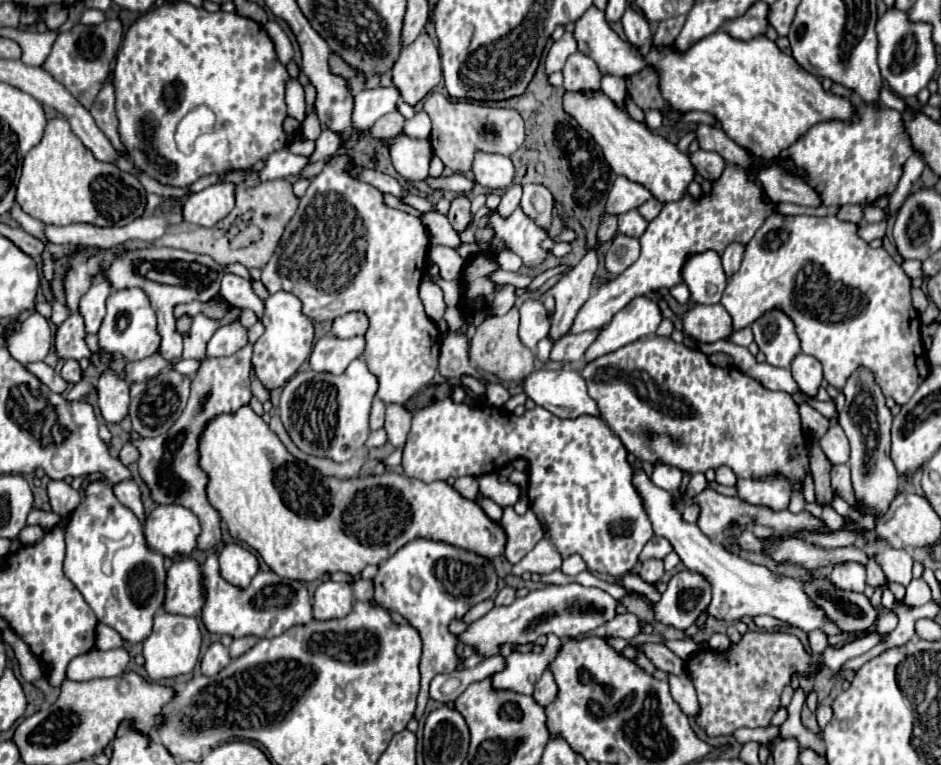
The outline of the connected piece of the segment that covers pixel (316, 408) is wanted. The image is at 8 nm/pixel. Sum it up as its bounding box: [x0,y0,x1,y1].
[278,359,378,463]

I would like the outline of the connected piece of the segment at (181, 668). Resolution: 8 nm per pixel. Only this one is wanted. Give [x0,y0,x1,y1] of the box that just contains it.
[144,611,202,681]

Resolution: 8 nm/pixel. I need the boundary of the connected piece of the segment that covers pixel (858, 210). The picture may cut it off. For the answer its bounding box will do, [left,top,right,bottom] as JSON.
[838,205,862,223]

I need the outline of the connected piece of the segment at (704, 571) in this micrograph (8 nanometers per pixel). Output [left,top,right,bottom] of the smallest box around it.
[626,453,840,637]

